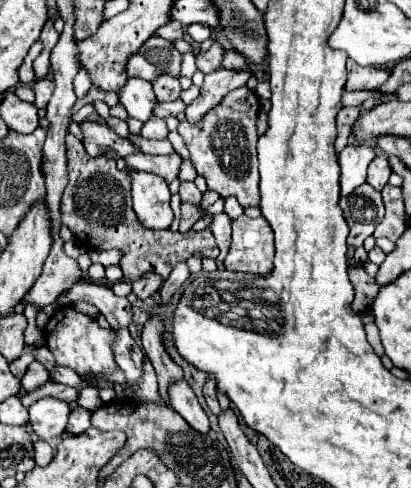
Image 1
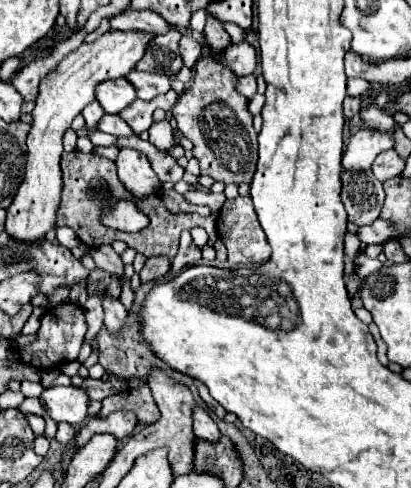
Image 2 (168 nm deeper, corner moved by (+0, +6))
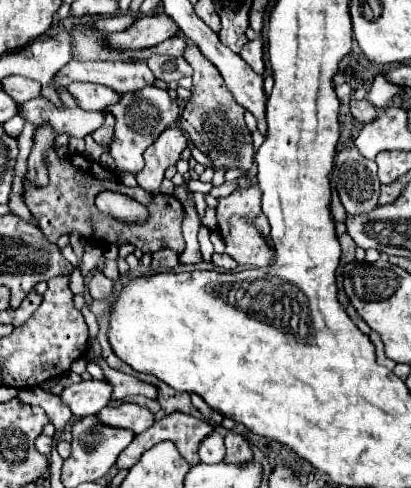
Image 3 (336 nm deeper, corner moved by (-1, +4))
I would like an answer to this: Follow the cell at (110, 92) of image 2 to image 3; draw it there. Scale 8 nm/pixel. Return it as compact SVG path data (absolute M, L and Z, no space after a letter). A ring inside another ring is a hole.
M71 83L67 91L77 101L77 105L85 111L103 111L107 105L119 101L117 91L93 83Z

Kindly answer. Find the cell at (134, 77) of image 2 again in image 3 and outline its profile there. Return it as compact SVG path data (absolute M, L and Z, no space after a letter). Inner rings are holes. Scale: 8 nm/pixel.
M71 59L55 75L55 83L67 87L73 81L89 81L123 91L137 91L153 83L153 73L147 63L121 63L121 61L75 61Z

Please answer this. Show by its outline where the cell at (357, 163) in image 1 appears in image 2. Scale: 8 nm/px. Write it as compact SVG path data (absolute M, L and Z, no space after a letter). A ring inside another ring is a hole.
M360 129L354 133L344 149L342 167L344 169L368 169L378 153L392 149L394 139L388 133L374 131L374 129Z

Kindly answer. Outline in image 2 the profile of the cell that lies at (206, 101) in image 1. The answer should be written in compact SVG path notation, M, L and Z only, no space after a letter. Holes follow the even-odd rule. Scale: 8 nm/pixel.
M242 41L238 45L230 45L222 53L220 65L224 65L226 69L230 69L236 75L250 75L256 69L256 51L246 41Z

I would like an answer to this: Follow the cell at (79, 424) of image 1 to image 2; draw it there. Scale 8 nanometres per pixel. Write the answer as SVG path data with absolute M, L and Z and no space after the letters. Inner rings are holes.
M58 423L58 431L56 431L56 441L62 445L68 445L74 439L74 427L68 423Z

